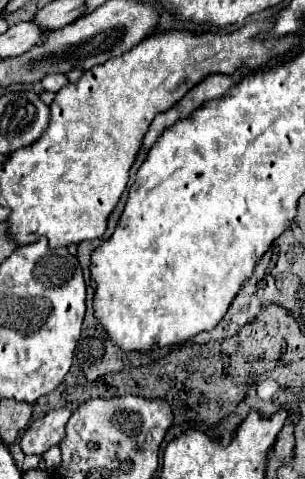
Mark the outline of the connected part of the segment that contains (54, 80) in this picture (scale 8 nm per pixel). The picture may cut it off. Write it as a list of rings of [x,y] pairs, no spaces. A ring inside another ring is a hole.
[[[52,73],[52,75],[48,75],[48,77],[42,79],[44,89],[46,91],[54,91],[54,93],[58,93],[66,83],[68,83],[68,77],[64,73]]]

